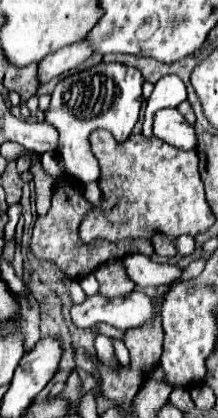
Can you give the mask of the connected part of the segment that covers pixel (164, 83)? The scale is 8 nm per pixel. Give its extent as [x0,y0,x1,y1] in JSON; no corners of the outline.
[143,75,187,137]

